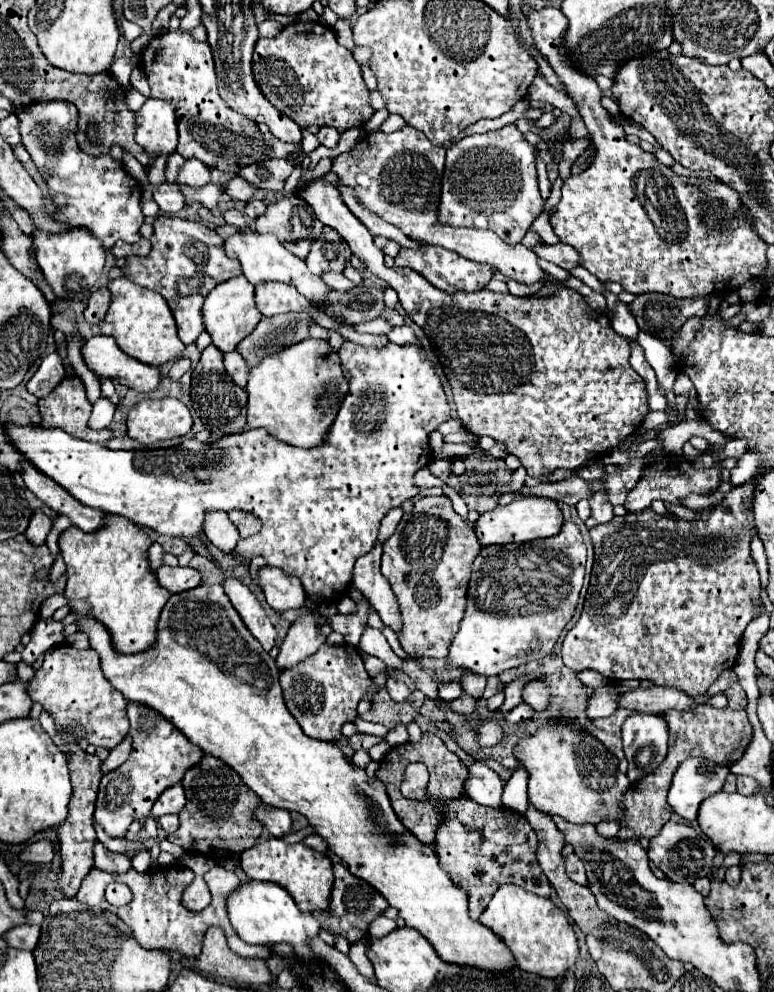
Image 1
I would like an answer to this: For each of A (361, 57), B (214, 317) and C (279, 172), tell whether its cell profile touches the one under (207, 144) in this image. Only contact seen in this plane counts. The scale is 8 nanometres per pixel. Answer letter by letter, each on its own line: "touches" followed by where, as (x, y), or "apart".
A: apart
B: apart
C: touches (263, 161)

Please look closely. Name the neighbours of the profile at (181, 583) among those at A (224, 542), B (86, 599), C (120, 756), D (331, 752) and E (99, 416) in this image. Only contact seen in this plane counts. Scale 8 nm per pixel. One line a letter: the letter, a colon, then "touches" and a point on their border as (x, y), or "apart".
A: apart
B: touches (159, 585)
C: apart
D: touches (186, 589)
E: apart

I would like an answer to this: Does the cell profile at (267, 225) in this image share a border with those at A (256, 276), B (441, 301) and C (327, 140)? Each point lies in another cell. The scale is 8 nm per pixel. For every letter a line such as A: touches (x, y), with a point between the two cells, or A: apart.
A: touches (267, 233)
B: touches (312, 209)
C: apart

